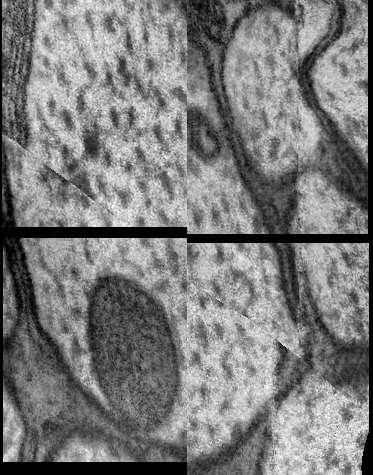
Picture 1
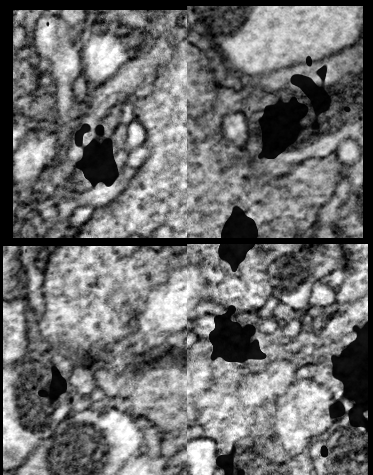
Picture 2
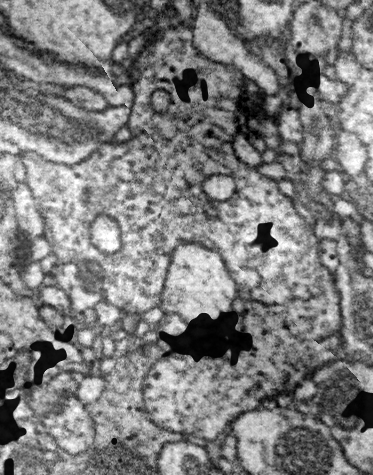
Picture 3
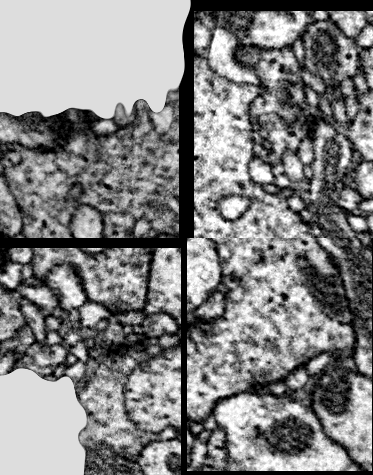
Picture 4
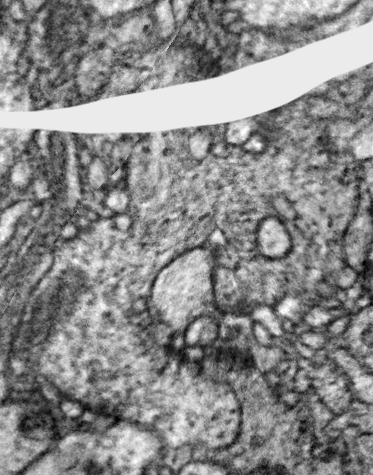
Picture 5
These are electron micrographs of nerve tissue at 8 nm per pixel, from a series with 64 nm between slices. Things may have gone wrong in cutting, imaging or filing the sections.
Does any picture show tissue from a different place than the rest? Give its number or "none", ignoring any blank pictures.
1

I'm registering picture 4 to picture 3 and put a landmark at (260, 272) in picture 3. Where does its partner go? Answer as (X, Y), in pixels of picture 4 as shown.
(268, 277)

